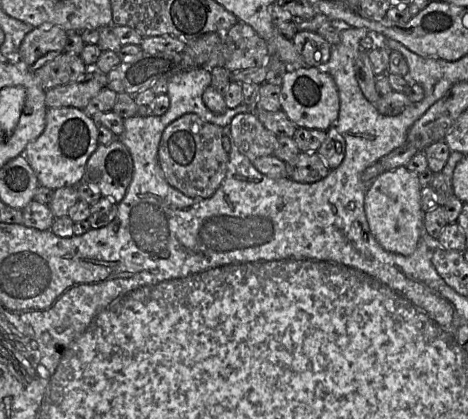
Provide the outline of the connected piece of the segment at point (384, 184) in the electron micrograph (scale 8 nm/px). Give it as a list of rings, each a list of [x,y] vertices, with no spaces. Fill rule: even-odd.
[[[405,166],[384,171],[367,188],[364,198],[366,219],[371,233],[384,250],[403,256],[416,250],[423,216],[420,190],[418,174]]]

